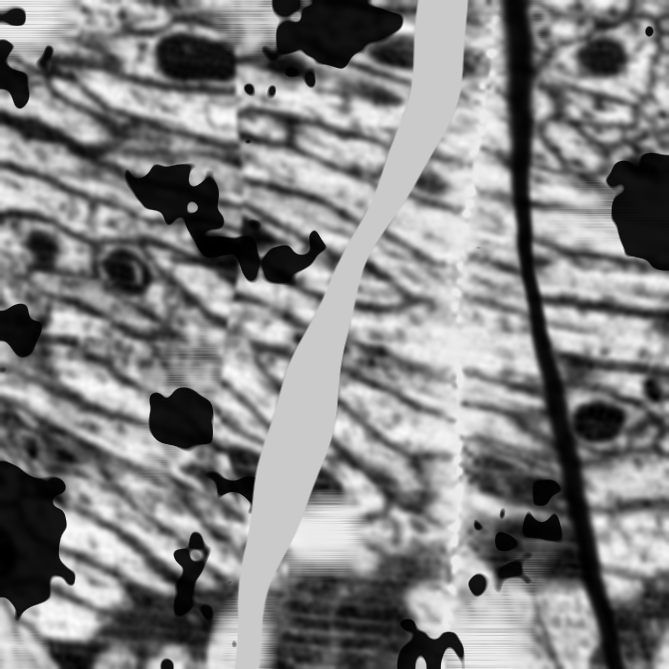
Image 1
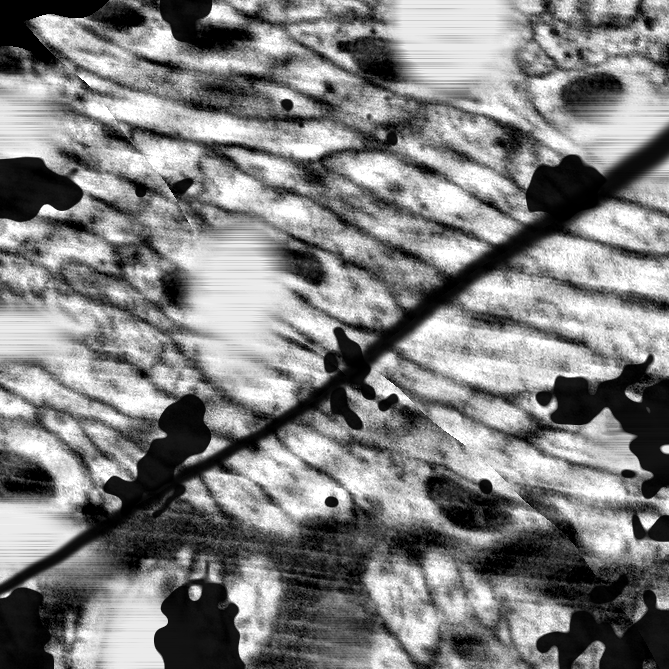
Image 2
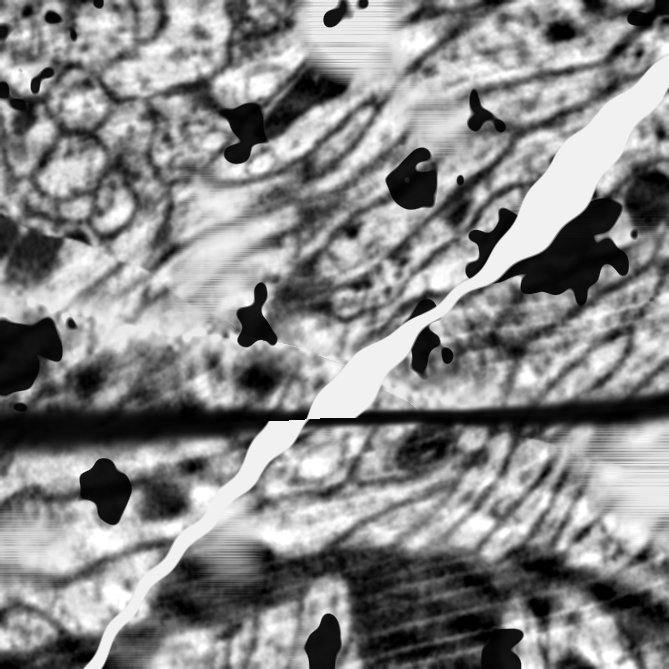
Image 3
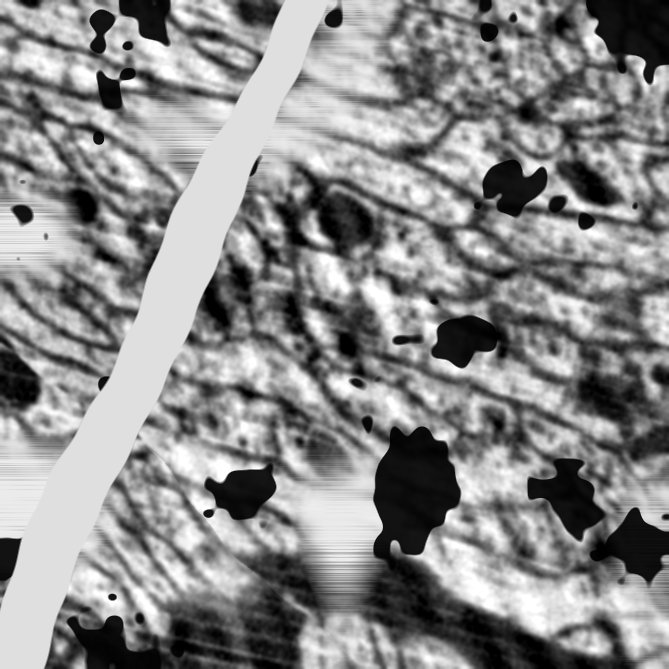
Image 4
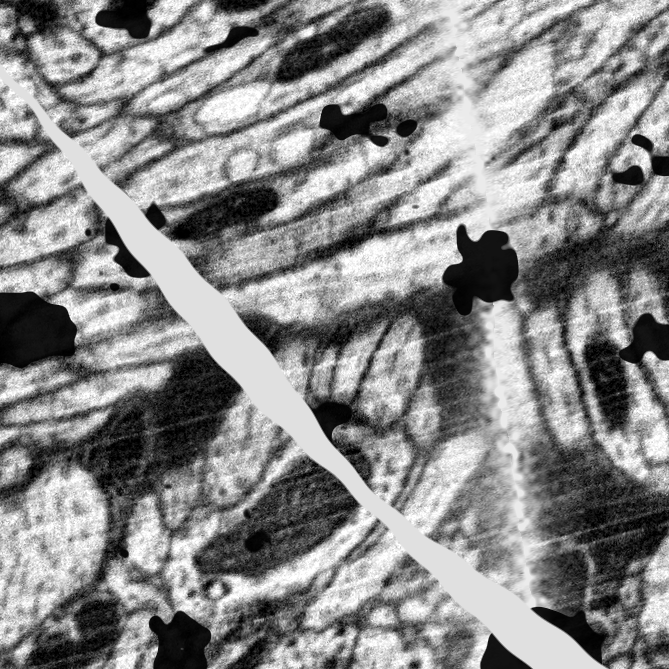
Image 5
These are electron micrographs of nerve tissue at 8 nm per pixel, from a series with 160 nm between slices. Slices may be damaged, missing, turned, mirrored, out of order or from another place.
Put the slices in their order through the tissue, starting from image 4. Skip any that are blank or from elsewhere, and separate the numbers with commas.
4, 3, 1, 2, 5

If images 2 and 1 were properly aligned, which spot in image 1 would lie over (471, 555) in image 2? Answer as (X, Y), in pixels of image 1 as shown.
(495, 518)

